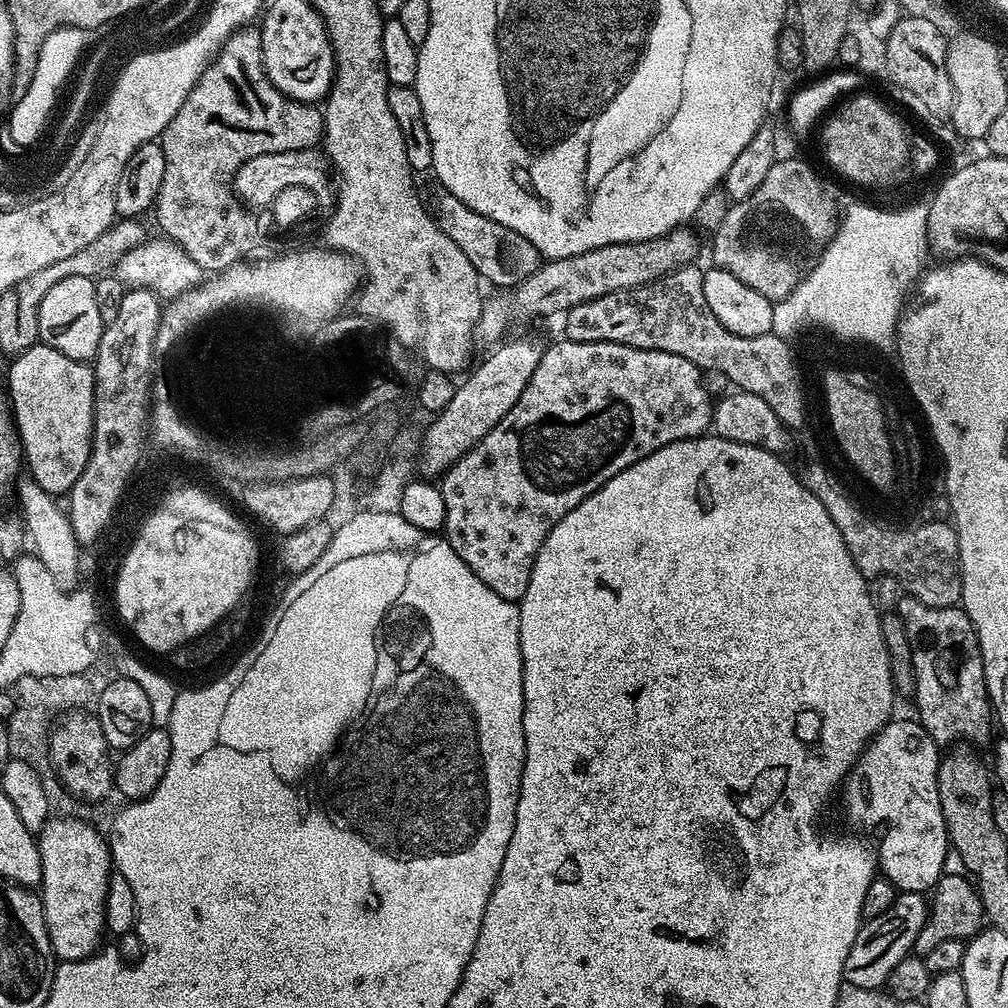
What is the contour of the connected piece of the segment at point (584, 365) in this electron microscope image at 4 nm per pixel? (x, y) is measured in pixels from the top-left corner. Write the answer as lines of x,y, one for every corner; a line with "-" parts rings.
560,338
557,344
552,344
549,348
545,347
540,353
538,366
534,370
534,374
530,374
530,382
526,382
518,402
514,402
514,406
510,406
507,414
463,458
454,461
439,481
438,487
446,502
446,522
442,532
454,550
454,554
458,554
458,558
462,558
462,562
466,562
466,566
470,566
470,570
474,570
477,578
486,582
486,586
490,586
490,590
494,590
494,594
498,594
498,598
519,602
526,594
526,586
530,586
530,574
542,542
546,542
552,527
566,513
574,510
574,506
581,504
587,496
597,492
610,478
614,478
634,462
638,462
674,442
694,440
709,431
710,425
713,423
714,400
708,397
708,392
704,389
700,376
702,376
701,369
697,368
694,362
690,362
686,358
678,358
678,354
666,354
658,350
642,350
621,344
607,344
606,342
583,344
567,338

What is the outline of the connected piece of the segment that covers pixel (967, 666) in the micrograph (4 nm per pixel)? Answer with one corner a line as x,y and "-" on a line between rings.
909,594
902,596
894,608
899,612
910,638
916,675
914,701
920,711
918,723
938,746
952,744
955,740
986,743
992,728
994,732
994,713
988,698
976,627
964,613
963,607
932,608

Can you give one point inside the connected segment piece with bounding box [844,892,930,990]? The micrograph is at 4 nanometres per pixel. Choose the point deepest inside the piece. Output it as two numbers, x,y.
881,943

